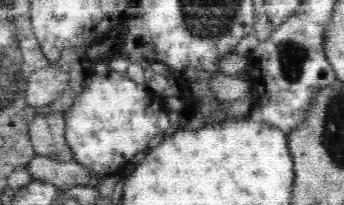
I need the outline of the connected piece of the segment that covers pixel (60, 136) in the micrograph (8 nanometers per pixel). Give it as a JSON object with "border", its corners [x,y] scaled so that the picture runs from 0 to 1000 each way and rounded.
{"border":[[[116,541],[87,600],[87,698],[108,761],[140,761],[166,790],[201,790],[215,771],[215,746],[206,741],[203,707],[195,702],[189,551]]]}

